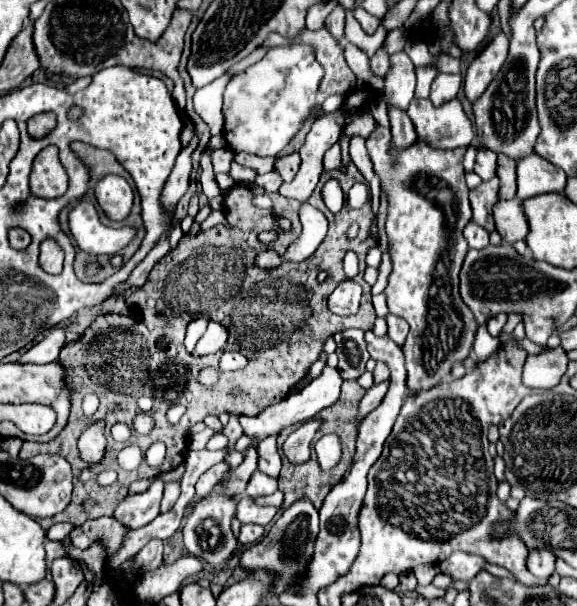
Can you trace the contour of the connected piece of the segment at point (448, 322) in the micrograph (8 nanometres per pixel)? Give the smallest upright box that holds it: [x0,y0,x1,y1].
[366,124,478,390]

